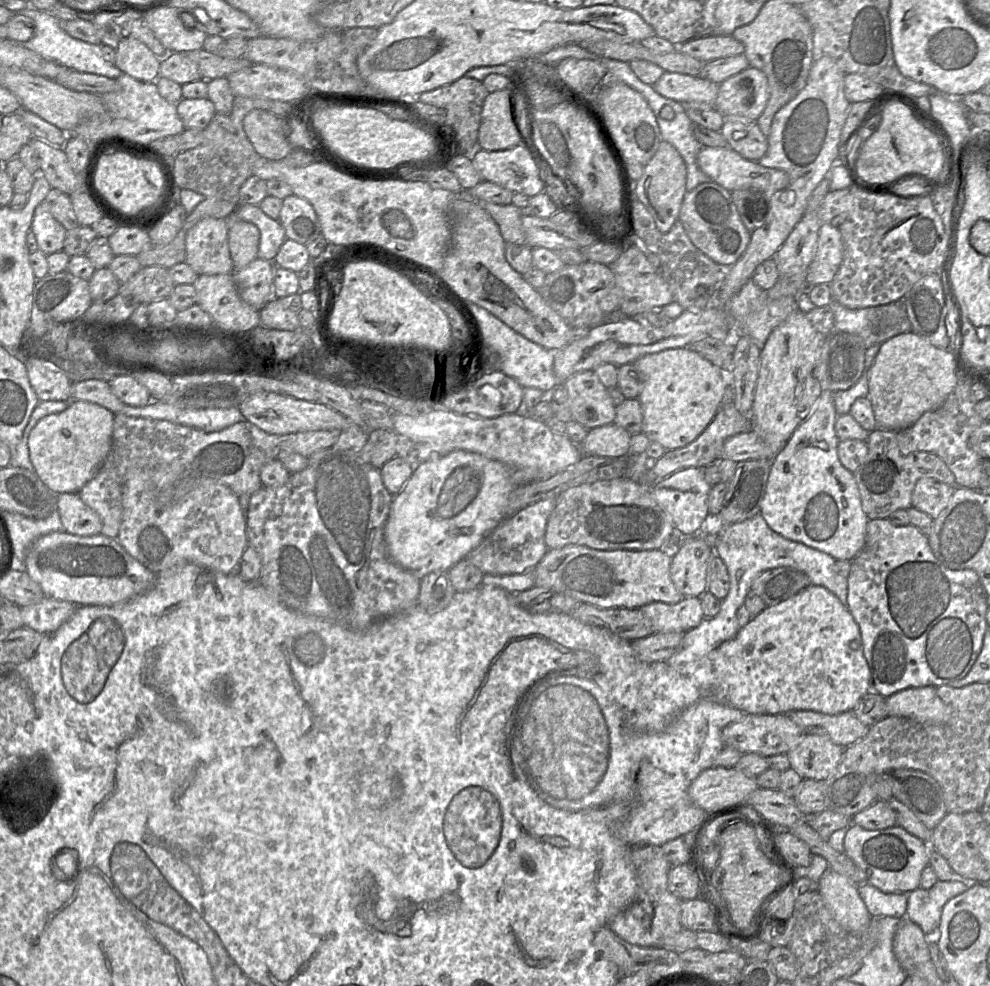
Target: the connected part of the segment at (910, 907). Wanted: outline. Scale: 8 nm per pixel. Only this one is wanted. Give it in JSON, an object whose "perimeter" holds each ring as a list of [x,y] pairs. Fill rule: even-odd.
{"perimeter":[[[938,880],[931,888],[918,888],[909,893],[906,918],[916,923],[928,937],[934,937],[940,925],[944,905],[967,891],[973,884]]]}

